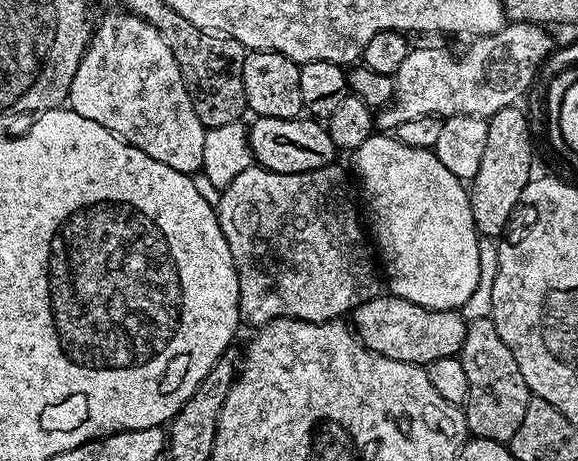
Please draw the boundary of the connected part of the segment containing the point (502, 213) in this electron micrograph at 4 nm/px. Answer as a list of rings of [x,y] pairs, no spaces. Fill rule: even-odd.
[[[512,106],[502,108],[490,117],[487,122],[485,150],[482,151],[481,166],[476,176],[468,185],[471,215],[477,234],[486,239],[499,238],[499,234],[507,225],[512,211],[523,200],[525,187],[531,181],[532,144],[534,138],[530,134],[529,118],[523,108]]]

